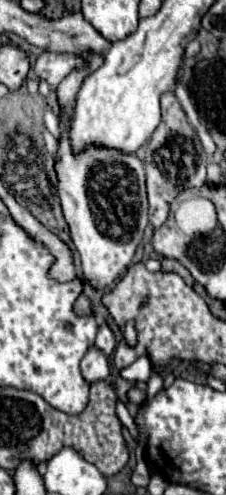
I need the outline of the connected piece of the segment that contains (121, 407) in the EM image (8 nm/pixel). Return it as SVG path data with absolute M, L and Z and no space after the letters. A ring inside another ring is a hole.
M118 399L118 402L116 404L116 414L117 414L120 422L122 423L122 425L128 429L128 431L131 434L131 436L133 437L133 439L137 439L138 430L134 423L134 419L130 415L126 405L120 399Z

